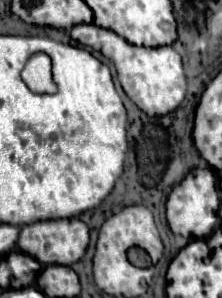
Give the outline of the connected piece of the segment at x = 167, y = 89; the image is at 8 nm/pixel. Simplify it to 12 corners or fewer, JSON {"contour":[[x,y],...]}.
{"contour":[[96,24],[72,38],[116,66],[126,96],[164,116],[186,96],[172,46],[140,48]]}

